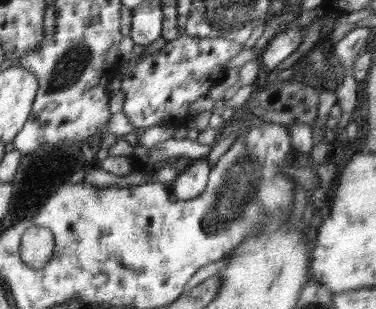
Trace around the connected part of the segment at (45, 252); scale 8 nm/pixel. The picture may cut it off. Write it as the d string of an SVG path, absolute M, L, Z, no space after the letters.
M29 227L22 236L19 254L26 265L44 267L52 257L53 233L47 227Z

